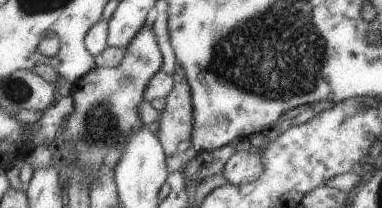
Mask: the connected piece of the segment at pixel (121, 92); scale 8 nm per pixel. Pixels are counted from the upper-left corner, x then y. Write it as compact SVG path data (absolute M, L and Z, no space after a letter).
M151 19L151 23L143 25L129 41L124 49L124 58L115 67L100 68L96 65L89 73L73 82L70 96L74 99L74 110L65 121L63 140L74 143L79 165L82 165L84 171L93 173L89 189L98 175L101 163L114 169L129 132L143 126L137 107L144 101L143 94L149 80L161 70L162 61Z

